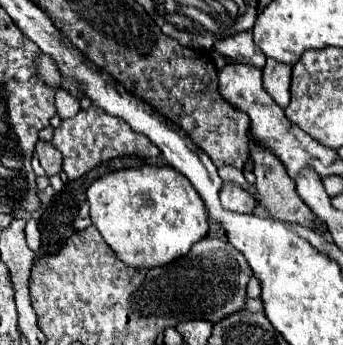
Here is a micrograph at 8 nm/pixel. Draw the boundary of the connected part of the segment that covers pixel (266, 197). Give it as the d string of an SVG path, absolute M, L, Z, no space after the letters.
M253 140L249 142L249 150L251 150L251 158L255 162L253 174L257 178L257 182L255 182L257 200L267 210L267 214L275 220L281 220L281 222L299 224L299 226L313 226L315 224L315 214L307 208L307 204L295 192L295 182L293 182L293 178L287 176L287 172L283 170L283 164L269 150L265 150L263 146L257 146Z

